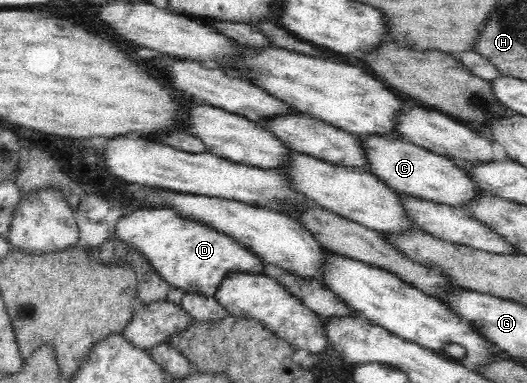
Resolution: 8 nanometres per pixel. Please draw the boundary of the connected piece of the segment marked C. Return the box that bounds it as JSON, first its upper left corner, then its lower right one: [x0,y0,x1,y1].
[357,136,483,208]

